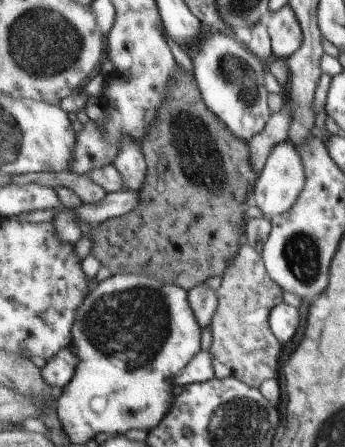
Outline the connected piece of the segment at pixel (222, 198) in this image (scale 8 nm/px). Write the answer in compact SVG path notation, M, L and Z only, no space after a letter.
M180 72L179 84L185 84L186 88L170 93L172 99L161 109L161 116L143 143L149 174L141 191L140 205L126 218L89 227L87 235L93 238L94 257L114 275L146 274L190 293L205 285L210 277L223 277L230 260L234 262L242 253L251 224L244 207L254 204L260 175L252 165L250 143L236 137L226 122L210 109L196 77Z

